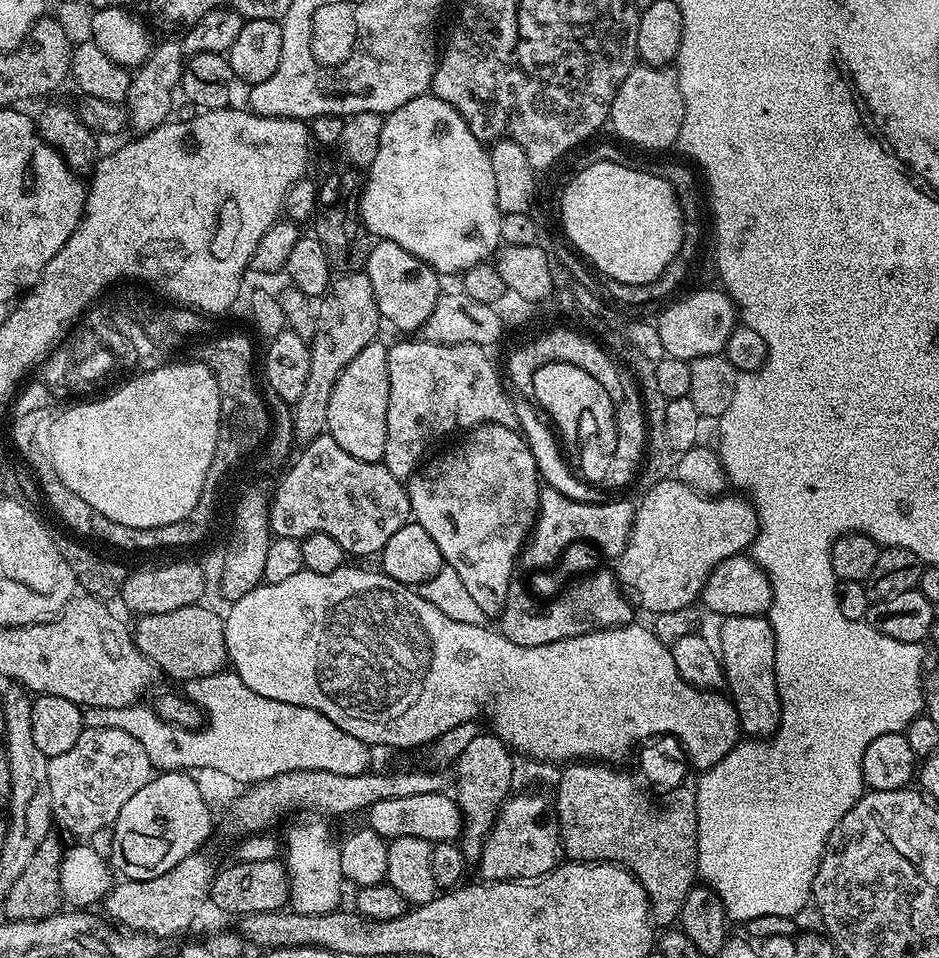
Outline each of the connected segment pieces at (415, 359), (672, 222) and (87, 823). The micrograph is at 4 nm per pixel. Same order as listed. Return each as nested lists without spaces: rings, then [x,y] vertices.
[[[400,338],[396,345],[388,348],[390,402],[386,406],[386,450],[382,462],[394,478],[407,481],[429,455],[428,447],[451,432],[464,434],[481,424],[501,424],[506,428],[516,424],[513,397],[502,379],[501,369],[499,372],[492,365],[488,354],[488,348],[480,348],[477,344],[435,344],[423,338]]]
[[[600,160],[597,164],[588,164],[568,185],[564,188],[564,193],[560,196],[560,220],[564,223],[564,232],[566,235],[567,243],[571,245],[573,249],[595,271],[600,271],[602,275],[609,276],[612,282],[616,284],[620,283],[650,283],[659,278],[670,266],[671,260],[679,254],[679,248],[683,242],[683,228],[685,226],[685,216],[683,210],[680,208],[679,199],[675,196],[675,190],[672,188],[670,182],[663,180],[661,176],[657,176],[655,171],[648,170],[643,172],[640,168],[631,168],[628,164],[615,164],[612,160]]]
[[[85,727],[84,733],[66,750],[66,754],[48,757],[50,802],[57,825],[73,832],[76,838],[89,838],[94,830],[111,829],[122,806],[146,786],[154,769],[142,742],[130,738],[126,730]]]

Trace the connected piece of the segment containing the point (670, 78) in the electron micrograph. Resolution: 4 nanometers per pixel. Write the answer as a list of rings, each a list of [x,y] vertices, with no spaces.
[[[640,64],[632,68],[622,86],[618,86],[618,94],[614,94],[608,118],[610,128],[628,144],[637,144],[640,148],[668,148],[671,144],[673,147],[680,139],[684,121],[684,99],[675,67],[651,68]]]

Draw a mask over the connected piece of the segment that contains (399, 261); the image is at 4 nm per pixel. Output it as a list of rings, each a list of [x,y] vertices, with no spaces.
[[[381,239],[373,243],[363,271],[370,278],[370,286],[374,289],[374,302],[380,311],[381,321],[388,323],[389,320],[400,334],[419,333],[426,318],[430,318],[430,310],[434,310],[442,295],[438,273],[429,264],[410,254],[410,250],[402,250],[398,242]]]

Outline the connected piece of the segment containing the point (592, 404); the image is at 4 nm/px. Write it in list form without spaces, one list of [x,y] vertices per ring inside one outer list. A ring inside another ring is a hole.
[[[550,362],[534,374],[530,396],[557,433],[576,432],[576,423],[579,422],[580,415],[590,414],[596,416],[596,428],[600,428],[600,441],[615,444],[617,405],[610,402],[610,394],[602,390],[598,378],[590,378],[586,370],[578,370],[578,366],[570,366],[566,362]]]

